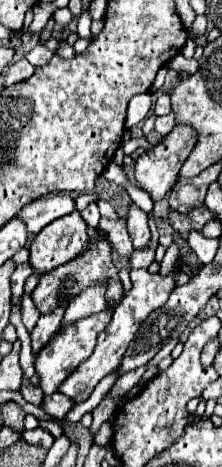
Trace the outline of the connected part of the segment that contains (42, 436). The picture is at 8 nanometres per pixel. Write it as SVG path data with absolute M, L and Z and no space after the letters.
M37 427L33 431L25 431L23 433L23 439L27 443L31 443L31 445L43 445L45 449L49 449L53 445L53 441L55 441L53 435L47 429L43 429L43 427Z

